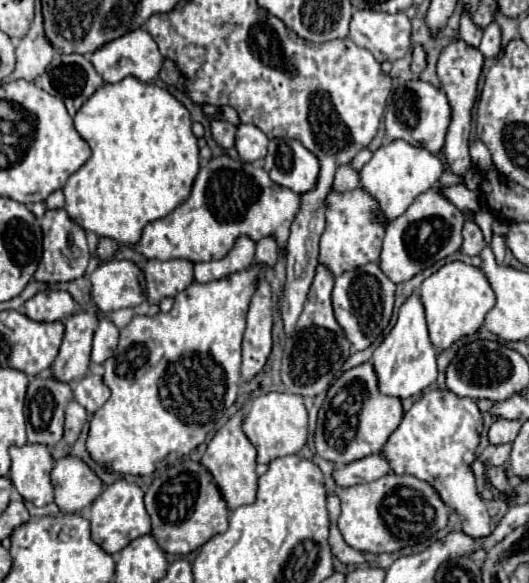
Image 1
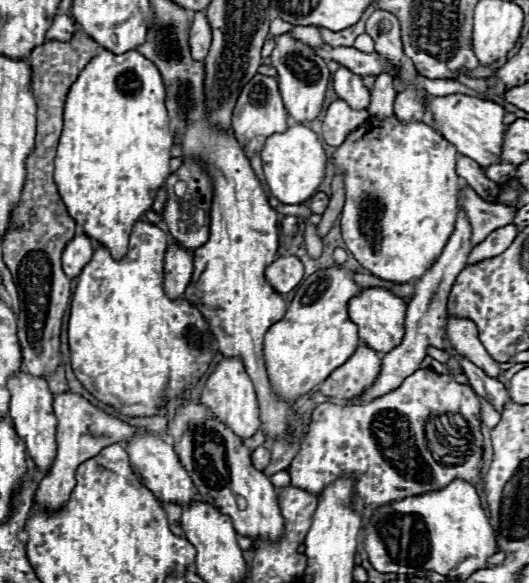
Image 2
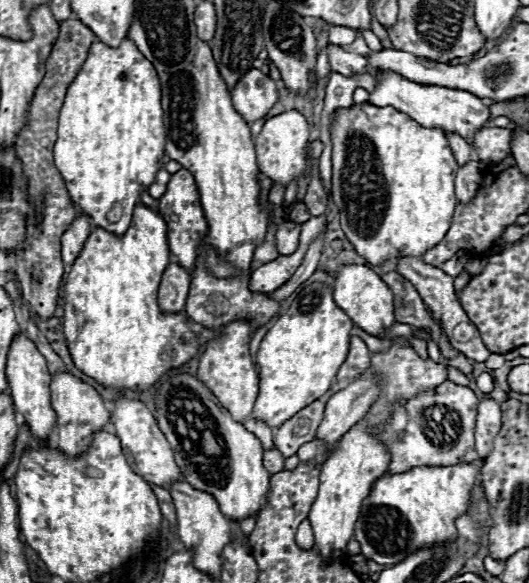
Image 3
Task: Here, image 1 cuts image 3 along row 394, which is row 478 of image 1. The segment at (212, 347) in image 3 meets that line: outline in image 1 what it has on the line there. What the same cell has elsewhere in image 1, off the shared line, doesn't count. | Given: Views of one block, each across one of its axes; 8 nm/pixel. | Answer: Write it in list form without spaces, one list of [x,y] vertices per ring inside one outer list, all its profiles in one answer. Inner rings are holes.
[[[240,408],[216,434],[214,438],[208,442],[208,448],[202,456],[202,464],[210,470],[210,474],[214,476],[224,500],[228,502],[230,510],[236,510],[238,506],[244,504],[252,504],[256,500],[256,448],[250,444],[250,440],[246,438],[246,434],[242,432],[242,422],[244,422],[244,408]]]

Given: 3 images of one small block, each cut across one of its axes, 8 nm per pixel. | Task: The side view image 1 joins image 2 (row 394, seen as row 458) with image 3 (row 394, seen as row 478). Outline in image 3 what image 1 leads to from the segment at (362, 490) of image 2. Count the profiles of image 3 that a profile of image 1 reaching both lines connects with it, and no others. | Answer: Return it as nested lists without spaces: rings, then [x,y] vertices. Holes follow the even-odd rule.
[[[444,382],[440,386],[436,386],[432,392],[422,392],[416,398],[408,400],[404,404],[404,416],[402,416],[402,404],[394,406],[394,414],[392,414],[392,422],[384,428],[384,432],[380,434],[380,440],[392,450],[392,462],[390,462],[390,470],[388,472],[406,472],[414,466],[452,466],[452,464],[460,464],[460,462],[472,462],[478,460],[478,454],[474,450],[474,428],[476,428],[476,406],[478,406],[478,398],[474,396],[474,392],[468,386],[458,386],[454,382]],[[436,410],[440,410],[440,422],[436,422]],[[422,420],[432,420],[436,426],[432,426],[434,430],[424,430],[422,428]],[[448,424],[448,432],[454,432],[454,438],[450,442],[444,440],[446,434],[446,426]],[[438,430],[438,432],[436,432]],[[430,434],[438,434],[438,436],[430,436]]]

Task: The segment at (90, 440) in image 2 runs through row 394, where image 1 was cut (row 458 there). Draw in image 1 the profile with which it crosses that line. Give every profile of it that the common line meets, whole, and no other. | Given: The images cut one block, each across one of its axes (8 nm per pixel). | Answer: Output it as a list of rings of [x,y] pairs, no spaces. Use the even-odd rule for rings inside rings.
[[[62,456],[52,468],[52,486],[58,508],[68,512],[82,512],[102,492],[102,480],[78,456]]]

